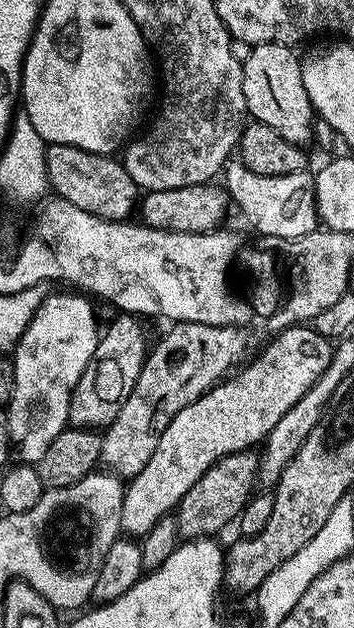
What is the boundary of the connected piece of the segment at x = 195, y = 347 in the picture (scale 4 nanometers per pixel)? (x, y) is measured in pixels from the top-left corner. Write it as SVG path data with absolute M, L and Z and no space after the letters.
M175 323L172 328L156 347L154 344L148 350L132 392L121 405L116 419L102 432L102 466L124 481L145 469L169 421L173 421L185 405L197 401L220 382L232 370L231 363L237 362L247 351L248 332L238 327Z

